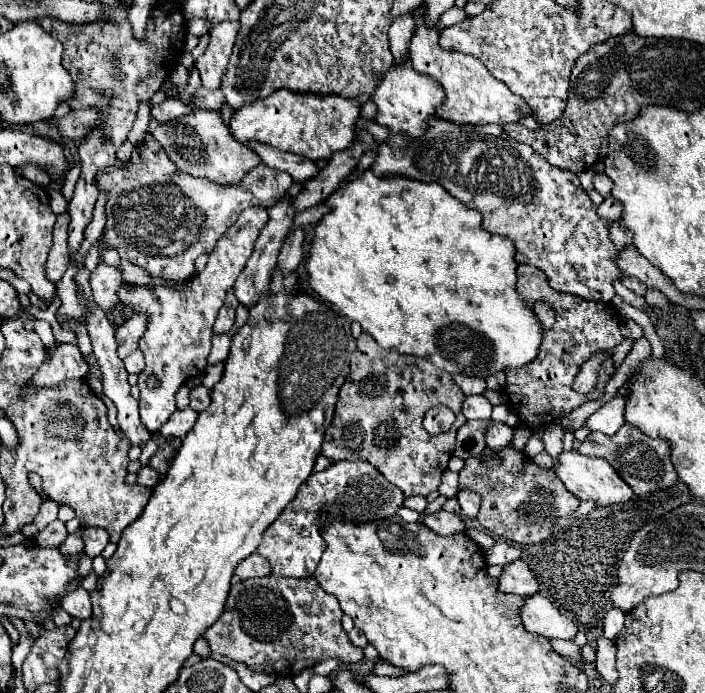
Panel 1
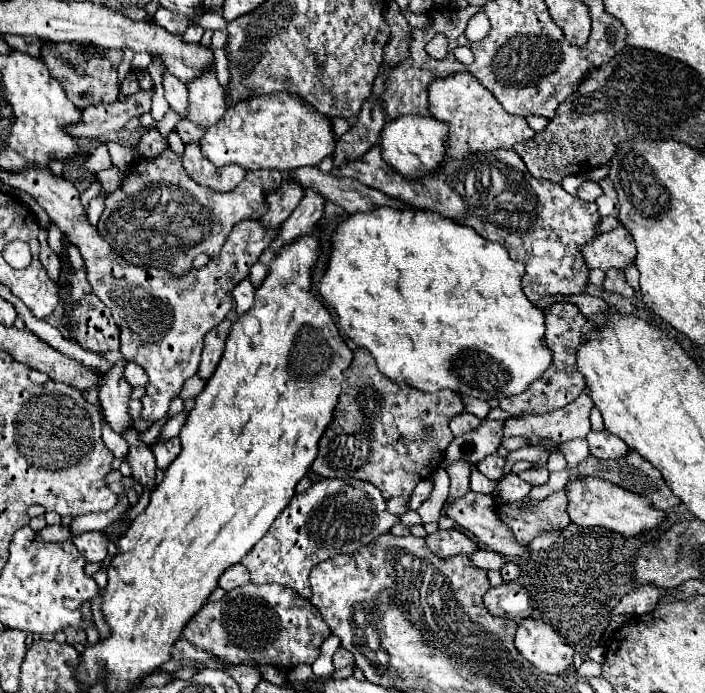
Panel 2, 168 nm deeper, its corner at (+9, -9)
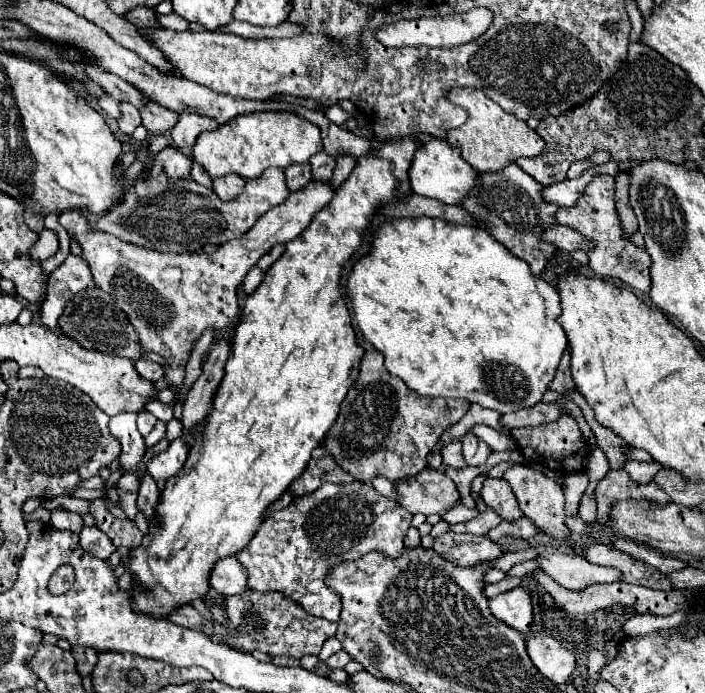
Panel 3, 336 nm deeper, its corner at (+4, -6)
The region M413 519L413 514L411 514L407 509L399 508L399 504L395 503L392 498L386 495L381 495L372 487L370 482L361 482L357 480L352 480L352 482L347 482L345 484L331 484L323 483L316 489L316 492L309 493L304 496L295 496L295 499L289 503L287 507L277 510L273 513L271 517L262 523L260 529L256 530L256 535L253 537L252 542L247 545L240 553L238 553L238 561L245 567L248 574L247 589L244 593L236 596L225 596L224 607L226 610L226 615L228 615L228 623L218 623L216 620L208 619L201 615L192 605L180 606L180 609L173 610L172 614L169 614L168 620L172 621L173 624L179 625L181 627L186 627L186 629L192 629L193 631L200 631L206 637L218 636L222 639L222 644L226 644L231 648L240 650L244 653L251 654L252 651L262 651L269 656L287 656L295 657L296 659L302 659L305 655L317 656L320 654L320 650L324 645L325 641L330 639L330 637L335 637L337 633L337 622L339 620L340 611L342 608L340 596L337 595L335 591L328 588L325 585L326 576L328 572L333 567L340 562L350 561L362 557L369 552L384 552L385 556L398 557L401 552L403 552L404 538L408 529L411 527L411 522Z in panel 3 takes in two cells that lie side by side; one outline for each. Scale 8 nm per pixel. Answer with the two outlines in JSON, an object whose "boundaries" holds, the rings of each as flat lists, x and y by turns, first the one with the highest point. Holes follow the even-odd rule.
{"boundaries":[[[352,480,345,484,323,483,316,492,295,496,287,507,277,510,262,523,252,542,238,553,238,561,248,574,247,588,257,592,282,592,288,600,300,604,312,616,338,622,342,608,340,596,325,585,326,576,340,562,362,557,369,552,384,552,385,556,398,557,403,552,404,538,411,527,413,514,399,508,392,498,381,495,370,482]],[[247,588,244,593,236,596,225,596,224,607,228,615,228,623,218,623,201,615,192,605,180,606,173,610,168,620,173,624,193,631,200,631,206,637,218,636,222,644,251,654,252,651,262,651,269,656,287,656,302,659,305,655,317,656,325,641,335,637,337,622,327,621,323,617,312,616,305,612,300,604,288,600,282,592,260,593]]]}

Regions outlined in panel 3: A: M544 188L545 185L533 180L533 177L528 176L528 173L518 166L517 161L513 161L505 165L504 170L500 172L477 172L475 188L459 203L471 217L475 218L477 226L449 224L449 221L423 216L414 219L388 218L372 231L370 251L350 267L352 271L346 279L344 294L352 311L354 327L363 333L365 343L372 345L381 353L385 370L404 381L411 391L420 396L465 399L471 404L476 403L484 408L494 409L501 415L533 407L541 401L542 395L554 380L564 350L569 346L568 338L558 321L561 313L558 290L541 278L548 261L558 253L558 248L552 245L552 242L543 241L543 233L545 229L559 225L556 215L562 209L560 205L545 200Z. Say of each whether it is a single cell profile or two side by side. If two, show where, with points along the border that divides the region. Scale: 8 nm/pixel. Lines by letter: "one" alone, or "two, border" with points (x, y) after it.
A: two, border (477, 225), (499, 240), (515, 256), (521, 258), (531, 271), (537, 277), (540, 277)

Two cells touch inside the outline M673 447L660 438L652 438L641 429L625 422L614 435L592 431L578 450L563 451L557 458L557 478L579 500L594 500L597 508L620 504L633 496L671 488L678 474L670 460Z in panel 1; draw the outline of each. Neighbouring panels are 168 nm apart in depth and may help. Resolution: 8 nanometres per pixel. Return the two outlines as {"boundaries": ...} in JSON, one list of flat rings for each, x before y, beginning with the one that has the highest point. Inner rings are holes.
{"boundaries":[[[625,422,614,435,606,435,592,431,582,441,578,451,588,457,601,457,616,471,617,475,625,481,635,496,645,495,651,491,671,488,676,484,678,474,670,460,673,447,660,438,652,438,641,429]],[[573,448,570,451,563,451,558,456,558,467,556,467,557,478,564,483,566,489,576,495,579,500,594,500,597,508,607,505,620,504,635,496,629,485,623,481,616,471,608,464,608,461,601,457,588,457]]]}

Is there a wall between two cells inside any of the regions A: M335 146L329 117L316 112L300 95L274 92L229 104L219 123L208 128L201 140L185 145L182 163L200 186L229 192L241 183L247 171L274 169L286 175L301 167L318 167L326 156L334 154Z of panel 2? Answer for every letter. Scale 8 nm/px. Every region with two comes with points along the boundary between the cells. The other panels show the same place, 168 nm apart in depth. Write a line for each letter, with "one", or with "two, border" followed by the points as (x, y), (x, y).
A: two, border (198, 142), (199, 151), (212, 164), (217, 167), (235, 164), (246, 171)

